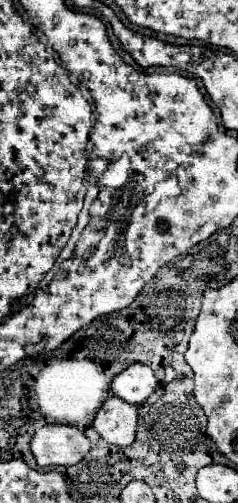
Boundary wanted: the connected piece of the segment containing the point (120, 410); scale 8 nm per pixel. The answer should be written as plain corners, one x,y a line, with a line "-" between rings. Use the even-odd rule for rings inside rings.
109,397
99,409
93,429
107,441
119,447
129,447
135,441
137,431
137,407
119,399

